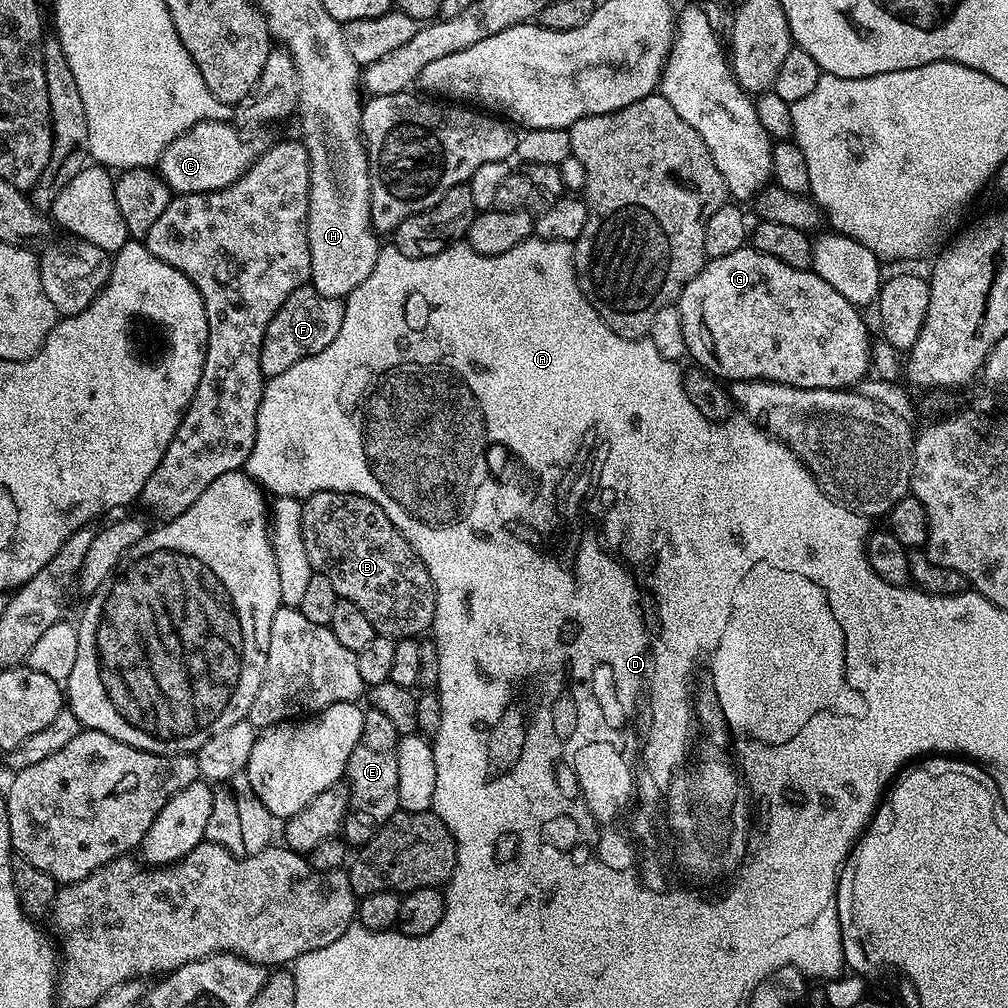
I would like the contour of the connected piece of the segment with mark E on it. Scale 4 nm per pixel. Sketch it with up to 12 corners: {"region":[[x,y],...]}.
{"region":[[364,714],[346,773],[342,836],[363,846],[398,802],[400,733]]}

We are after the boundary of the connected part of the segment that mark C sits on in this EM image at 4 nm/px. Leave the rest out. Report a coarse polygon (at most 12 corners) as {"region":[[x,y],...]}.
{"region":[[203,120],[160,156],[173,193],[230,186],[262,144]]}

